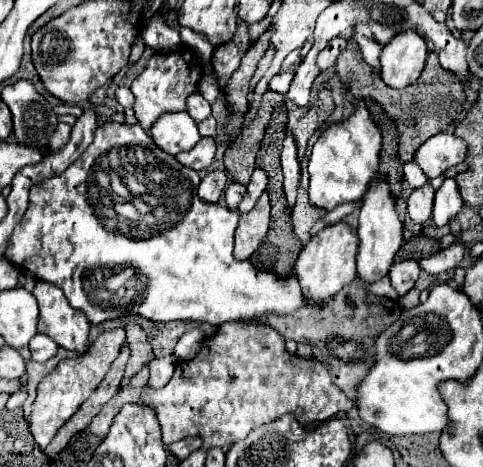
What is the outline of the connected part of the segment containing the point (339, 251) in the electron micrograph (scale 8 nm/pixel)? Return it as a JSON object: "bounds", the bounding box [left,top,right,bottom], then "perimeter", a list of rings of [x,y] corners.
{"bounds":[294,222,358,306],"perimeter":[[[344,222],[326,226],[322,232],[310,238],[310,242],[302,248],[294,264],[294,274],[302,286],[306,304],[310,306],[328,304],[346,284],[350,284],[356,278],[356,252],[358,252],[358,236]]]}

